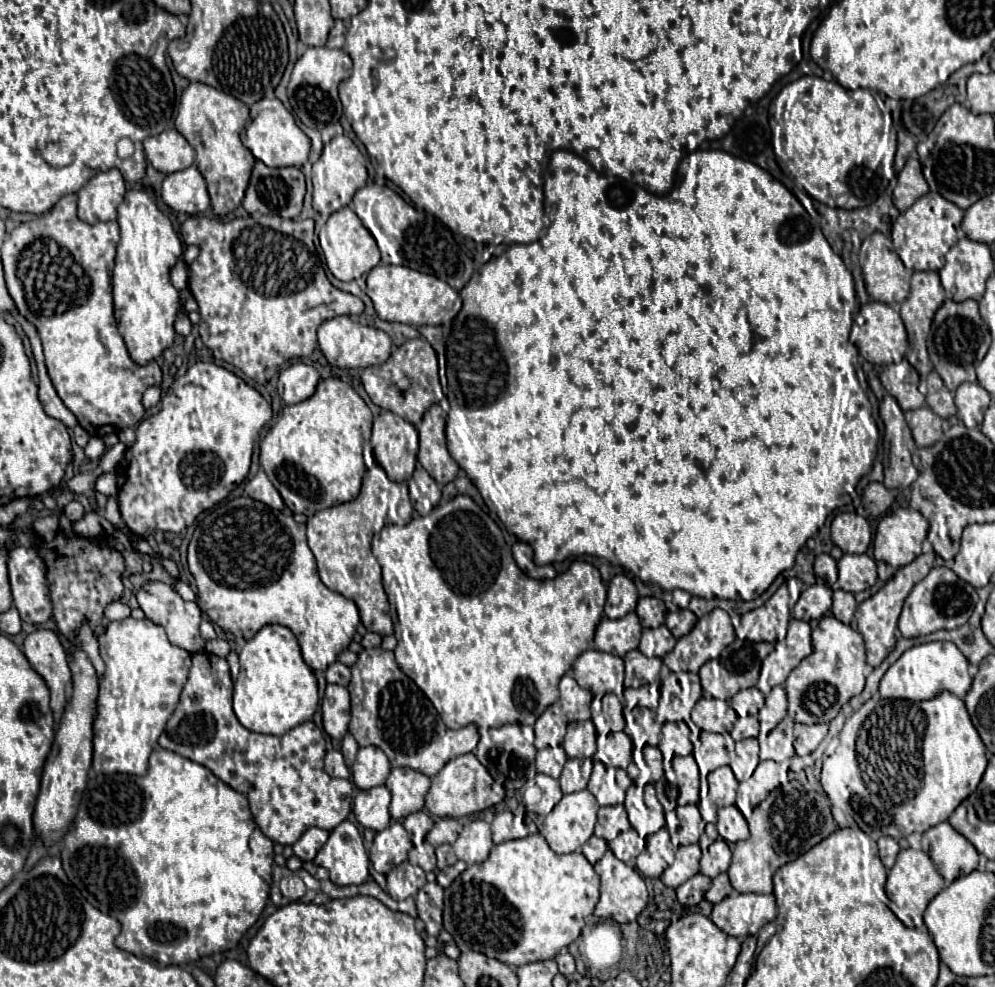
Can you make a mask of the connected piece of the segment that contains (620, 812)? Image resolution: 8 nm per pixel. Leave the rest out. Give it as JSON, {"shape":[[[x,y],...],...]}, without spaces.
{"shape":[[[623,804],[599,808],[599,816],[597,816],[597,824],[595,824],[595,836],[605,838],[609,842],[617,834],[627,832],[629,828],[631,826],[629,826],[627,812],[625,812],[625,806]]]}

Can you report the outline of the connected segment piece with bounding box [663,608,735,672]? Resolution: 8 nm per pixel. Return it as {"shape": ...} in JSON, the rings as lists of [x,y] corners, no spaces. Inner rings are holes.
{"shape":[[[715,608],[695,628],[677,640],[675,648],[663,656],[671,672],[697,672],[707,660],[717,658],[725,646],[735,640],[731,618],[725,610]]]}

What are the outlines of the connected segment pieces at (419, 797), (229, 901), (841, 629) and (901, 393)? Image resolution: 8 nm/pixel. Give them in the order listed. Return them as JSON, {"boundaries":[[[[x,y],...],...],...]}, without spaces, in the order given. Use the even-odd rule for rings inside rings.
{"boundaries":[[[[393,768],[385,786],[393,796],[389,812],[395,820],[401,820],[423,808],[425,794],[429,790],[429,778],[411,768]]],[[[155,748],[149,758],[149,770],[145,776],[129,776],[129,774],[99,774],[87,782],[87,788],[83,792],[79,812],[75,818],[73,830],[63,838],[63,852],[61,852],[61,862],[67,878],[81,890],[81,894],[101,912],[117,918],[121,922],[121,934],[115,938],[115,944],[131,952],[139,958],[147,958],[151,962],[157,962],[159,966],[169,966],[169,964],[187,964],[187,962],[197,962],[203,956],[211,956],[215,952],[225,952],[231,950],[239,944],[241,936],[257,922],[261,916],[265,902],[269,898],[269,888],[271,888],[271,866],[273,866],[273,842],[259,832],[245,794],[233,790],[229,784],[221,782],[211,770],[205,766],[183,758],[175,752],[169,752],[165,748]]],[[[823,616],[819,620],[819,626],[811,632],[811,638],[813,654],[809,654],[809,658],[803,658],[801,664],[793,668],[789,678],[785,680],[785,692],[789,700],[787,716],[801,724],[827,724],[839,714],[843,704],[863,692],[865,644],[863,636],[857,630],[833,616]]],[[[907,360],[885,366],[881,372],[881,384],[889,394],[893,394],[893,398],[897,398],[901,410],[907,412],[925,406],[925,396],[917,390],[919,374]]]]}

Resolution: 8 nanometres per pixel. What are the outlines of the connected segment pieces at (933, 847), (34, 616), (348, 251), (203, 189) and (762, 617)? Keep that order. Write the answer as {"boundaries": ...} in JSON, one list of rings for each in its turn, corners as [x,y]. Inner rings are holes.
{"boundaries":[[[[939,822],[923,834],[923,852],[929,854],[945,884],[953,882],[961,874],[969,874],[979,864],[979,854],[975,846],[949,822]]],[[[17,546],[9,550],[9,580],[13,604],[23,622],[43,624],[51,618],[49,584],[45,578],[45,562],[33,548]]],[[[349,206],[333,212],[325,224],[325,232],[327,232],[327,240],[329,240],[329,254],[325,254],[327,258],[327,268],[331,270],[331,274],[343,282],[351,282],[361,278],[363,274],[367,274],[371,268],[375,268],[379,264],[379,250],[377,244],[373,242],[373,236],[369,234],[369,230],[365,230],[365,226],[361,224],[361,220],[357,218],[357,214],[353,214],[353,210]]],[[[195,164],[187,170],[169,174],[161,186],[161,198],[175,212],[201,214],[209,208],[207,186]]],[[[789,578],[777,592],[761,606],[741,616],[741,628],[751,642],[779,642],[785,638],[791,609],[803,590],[803,582],[799,578]]]]}

